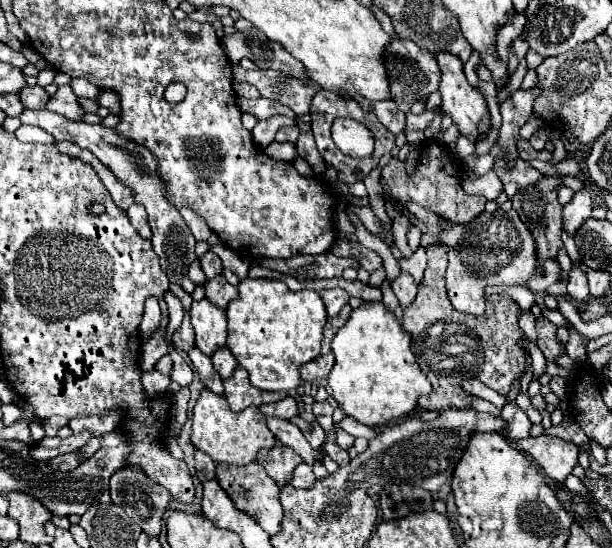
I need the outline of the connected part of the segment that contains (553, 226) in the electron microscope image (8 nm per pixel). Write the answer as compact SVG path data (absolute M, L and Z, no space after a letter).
M541 178L537 182L537 186L533 186L529 192L517 192L511 202L513 202L513 210L517 210L517 214L521 216L521 220L531 228L531 234L535 236L537 242L537 256L539 256L539 264L543 264L545 258L555 258L557 250L563 246L561 242L561 232L563 232L563 222L561 222L561 204L557 200L557 188L563 182L559 178Z

